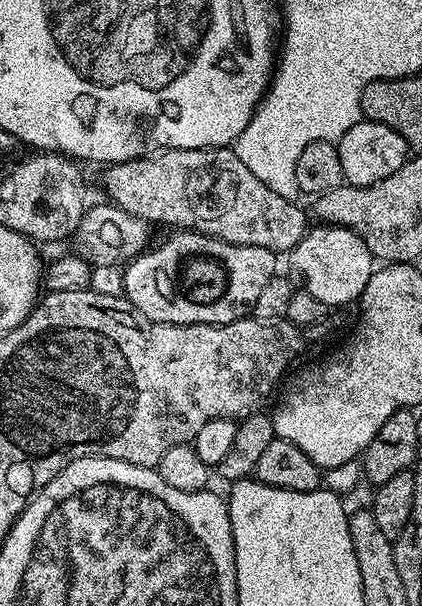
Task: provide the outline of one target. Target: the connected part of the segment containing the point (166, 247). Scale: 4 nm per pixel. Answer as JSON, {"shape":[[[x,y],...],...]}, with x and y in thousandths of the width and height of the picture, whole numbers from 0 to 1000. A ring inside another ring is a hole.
{"shape":[[[405,381],[379,404],[360,403],[327,424],[299,432],[291,444],[291,482],[303,497],[334,520],[382,533],[412,536],[540,536],[564,523],[588,521],[595,505],[609,500],[609,487],[637,460],[654,455],[654,419],[628,408],[555,404],[517,398],[486,384]]]}

